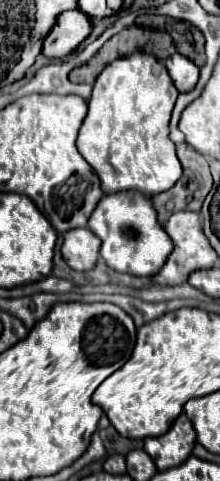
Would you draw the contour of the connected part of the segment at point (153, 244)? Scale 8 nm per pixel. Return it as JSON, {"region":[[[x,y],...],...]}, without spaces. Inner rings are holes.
{"region":[[[118,191],[104,195],[92,211],[88,227],[102,241],[100,255],[104,257],[106,265],[120,273],[136,277],[154,277],[168,259],[168,253],[172,253],[172,239],[158,223],[156,209],[150,197],[140,191]]]}

